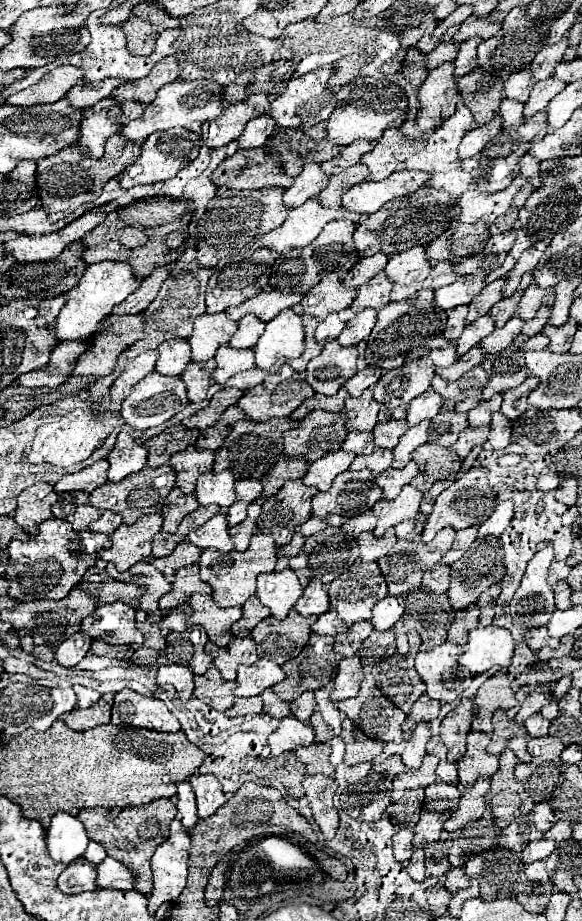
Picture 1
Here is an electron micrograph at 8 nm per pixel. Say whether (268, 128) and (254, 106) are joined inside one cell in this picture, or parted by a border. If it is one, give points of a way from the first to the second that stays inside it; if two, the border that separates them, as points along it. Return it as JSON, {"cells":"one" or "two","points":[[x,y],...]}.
{"cells":"two","points":[[236,140],[243,134],[249,121],[269,113]]}

